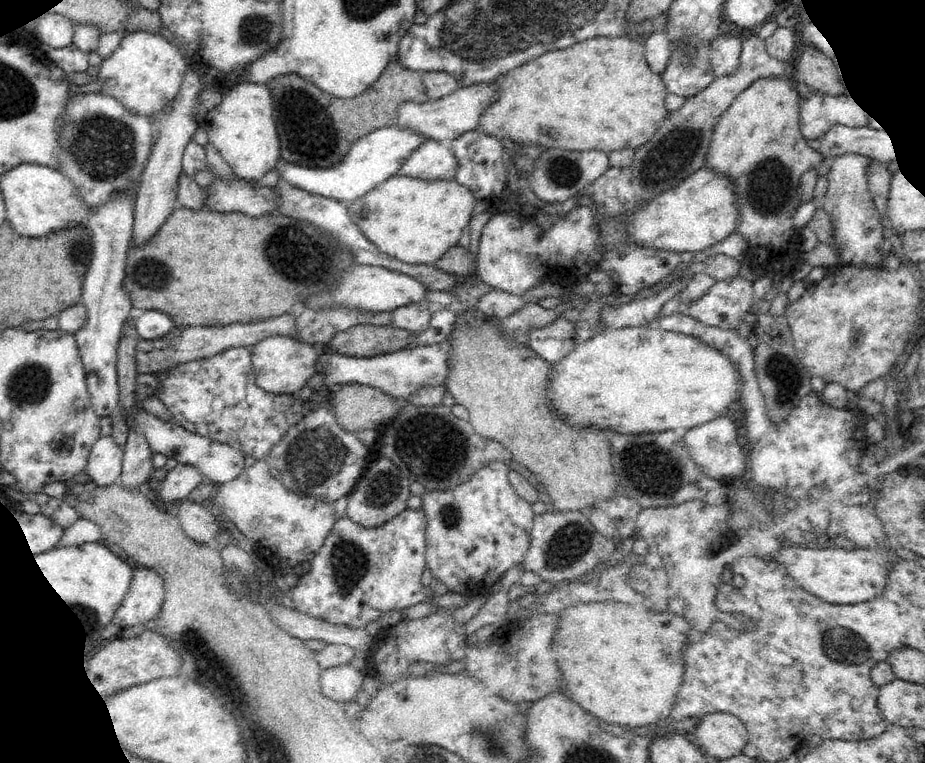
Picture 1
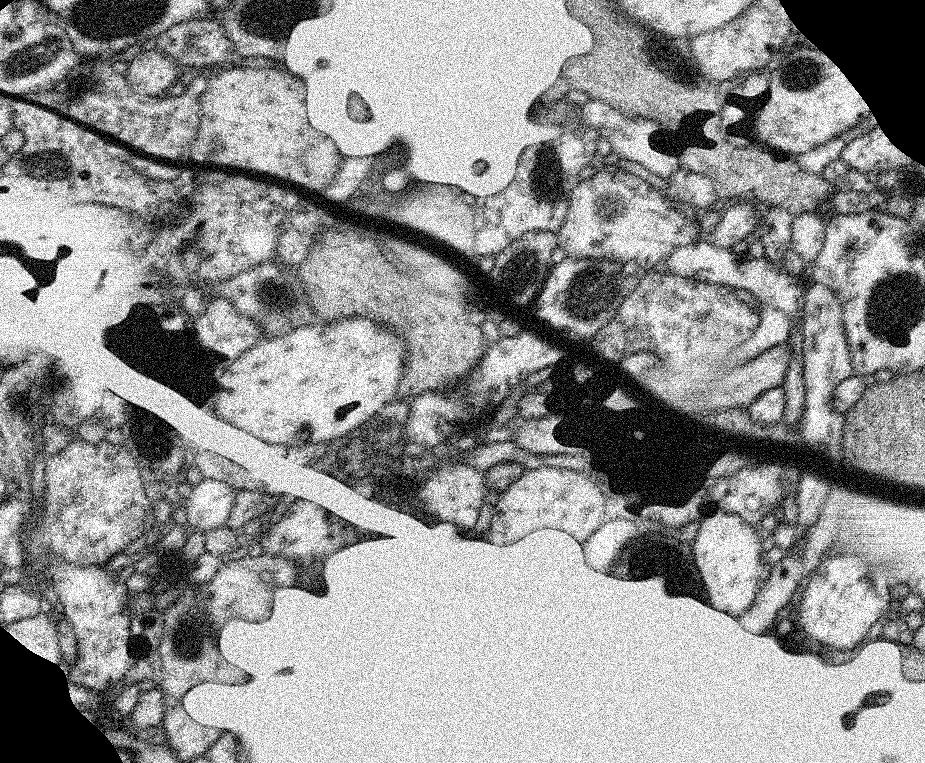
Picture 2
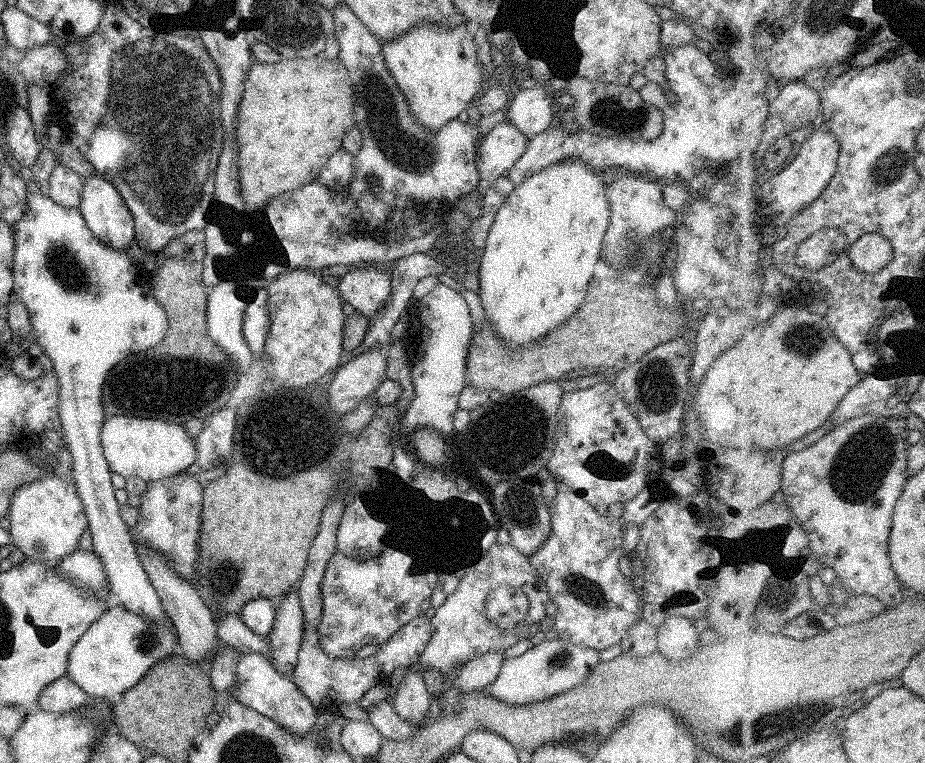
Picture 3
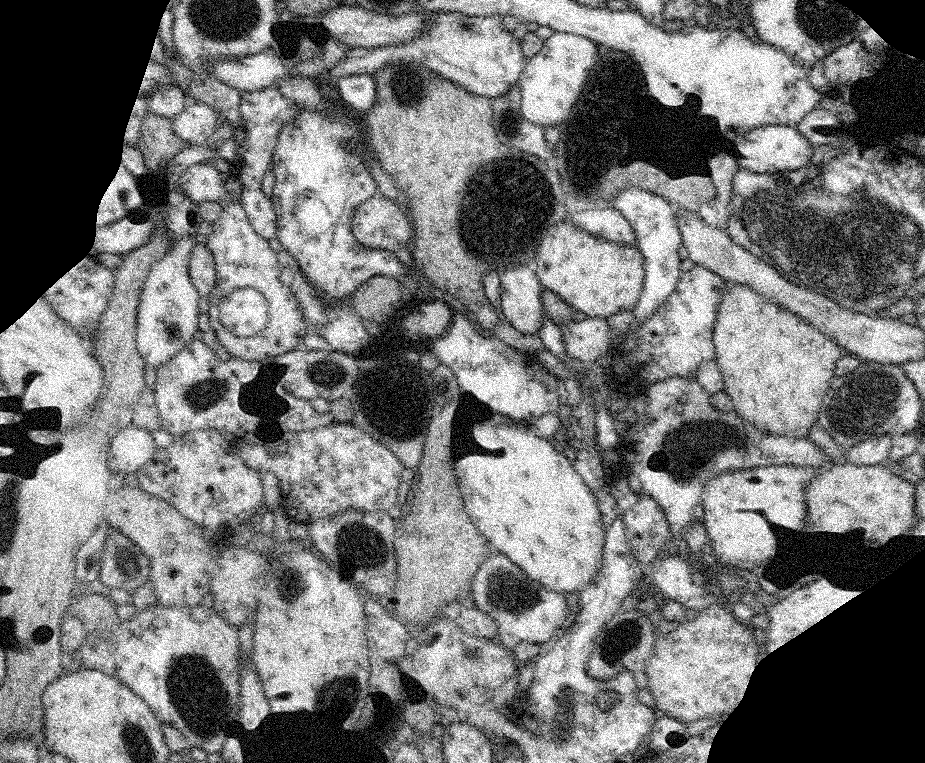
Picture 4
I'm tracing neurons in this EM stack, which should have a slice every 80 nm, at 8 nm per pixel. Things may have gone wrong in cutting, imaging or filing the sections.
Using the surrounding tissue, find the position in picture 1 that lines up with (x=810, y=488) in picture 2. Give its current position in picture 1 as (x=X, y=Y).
(x=164, y=184)

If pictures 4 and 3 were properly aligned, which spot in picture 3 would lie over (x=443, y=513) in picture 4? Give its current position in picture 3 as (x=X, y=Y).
(x=587, y=336)

